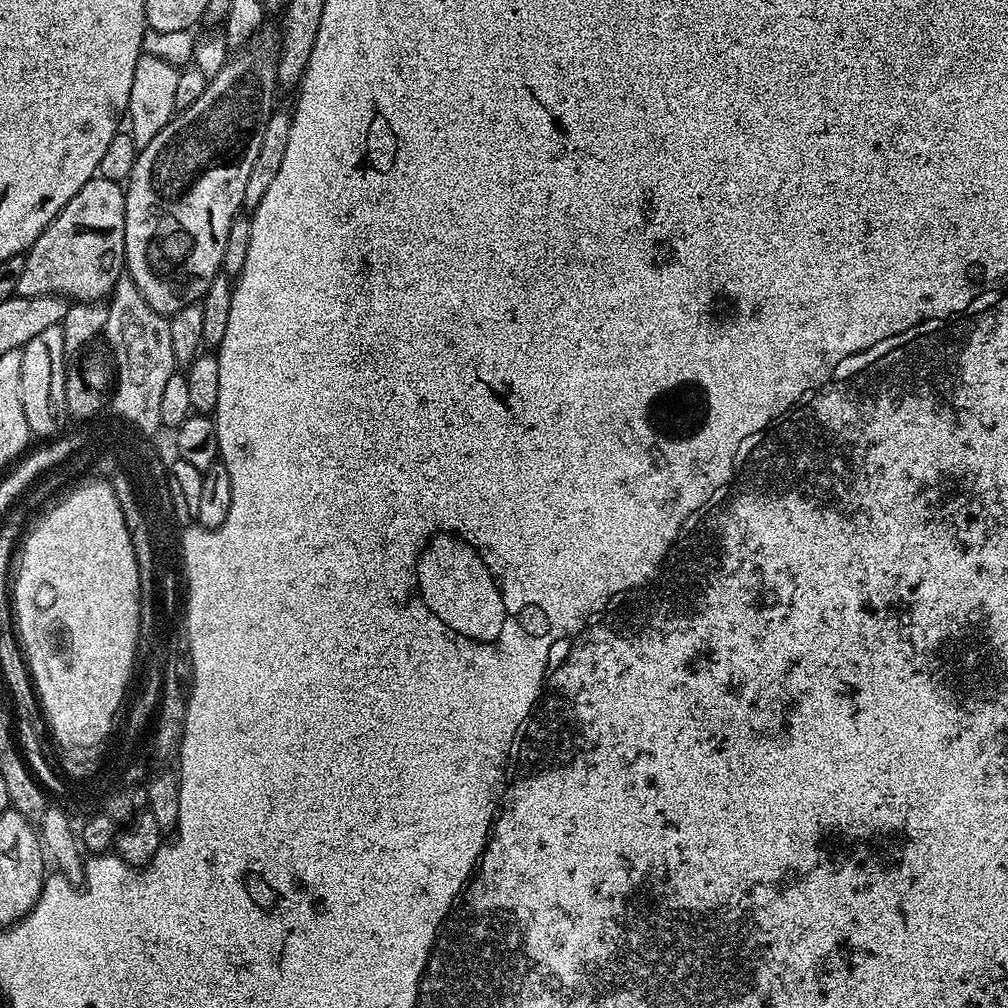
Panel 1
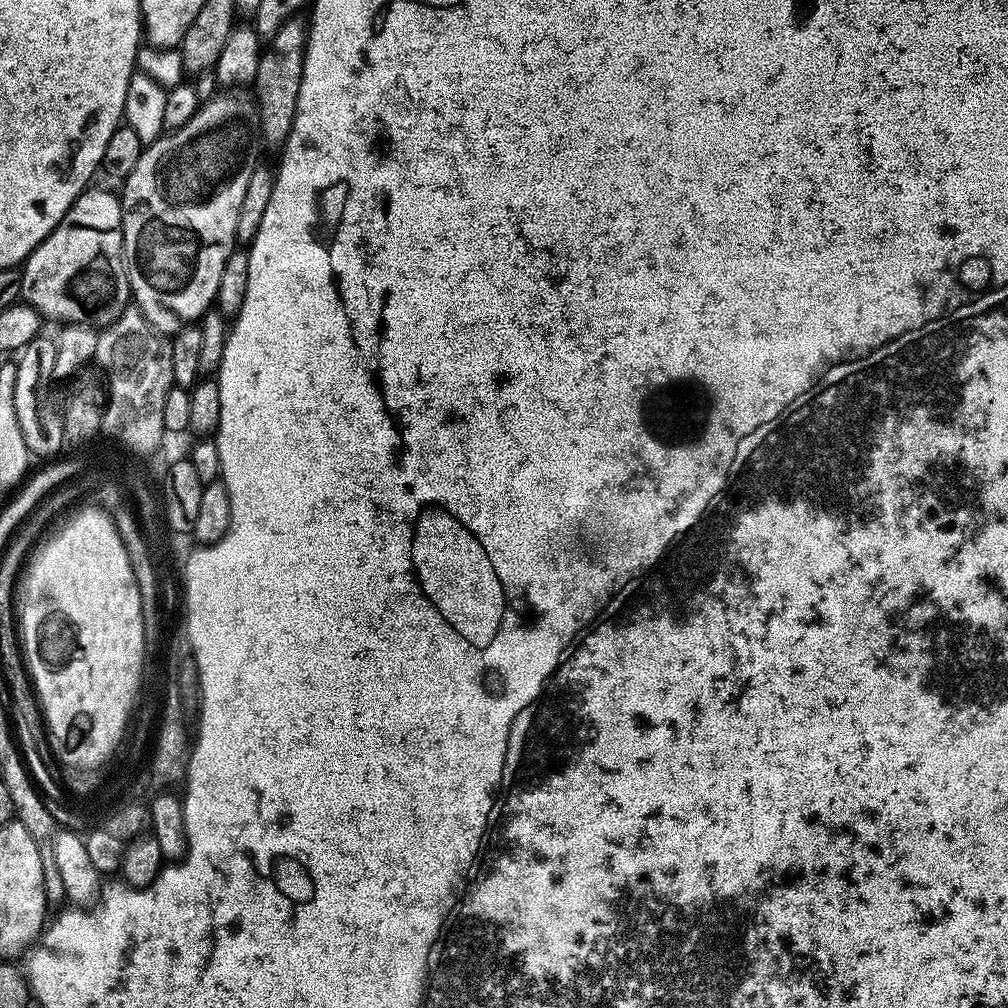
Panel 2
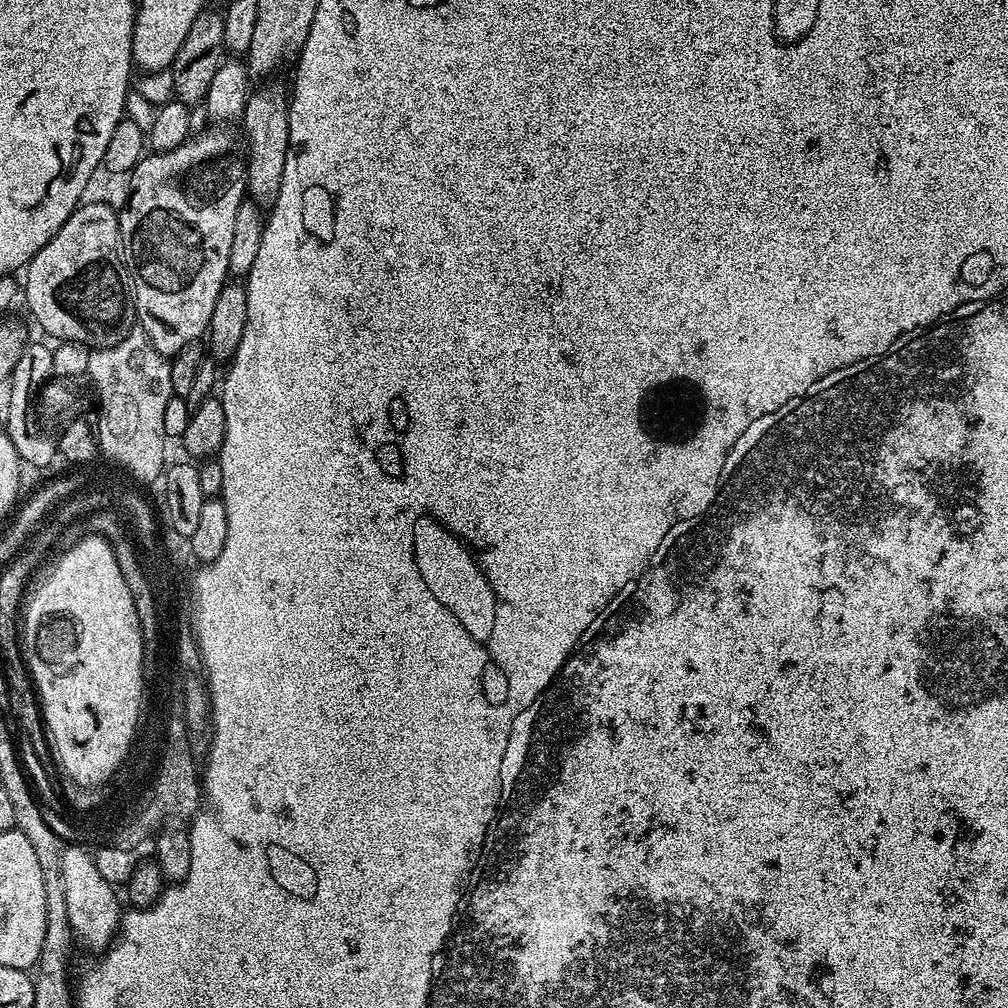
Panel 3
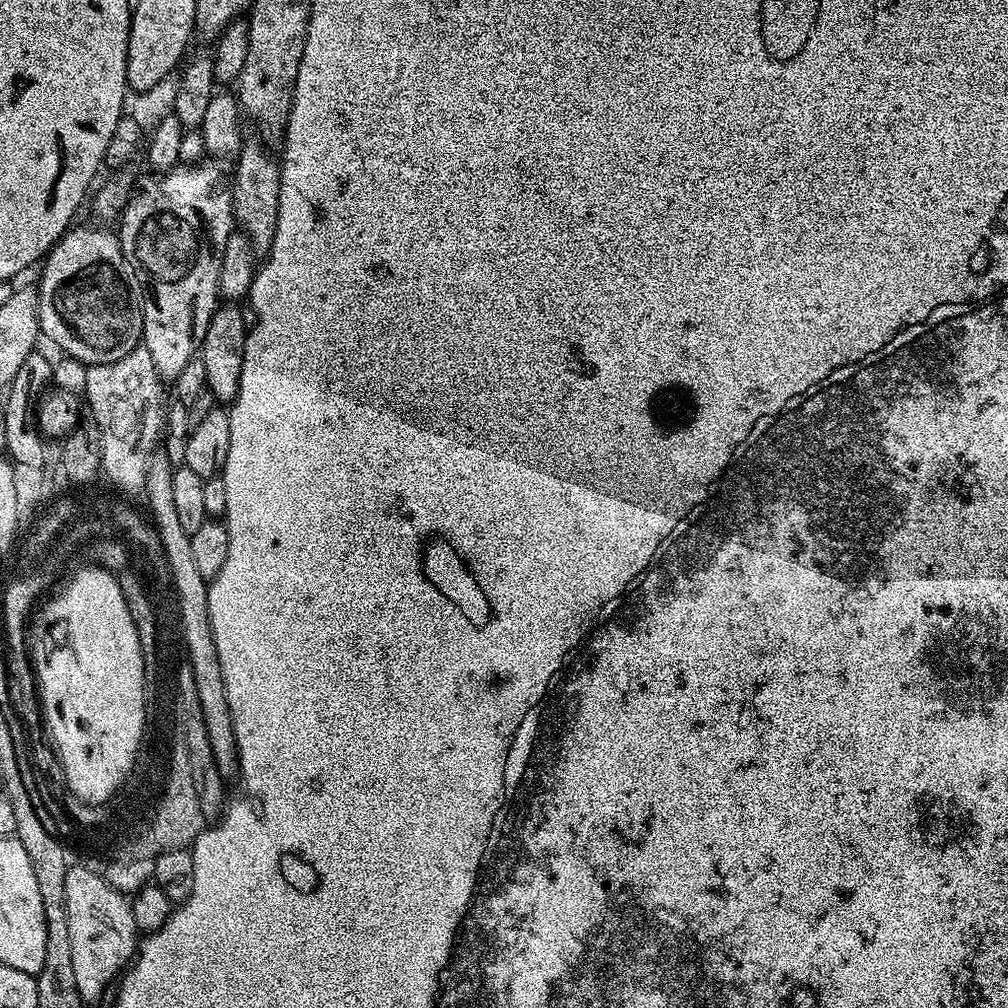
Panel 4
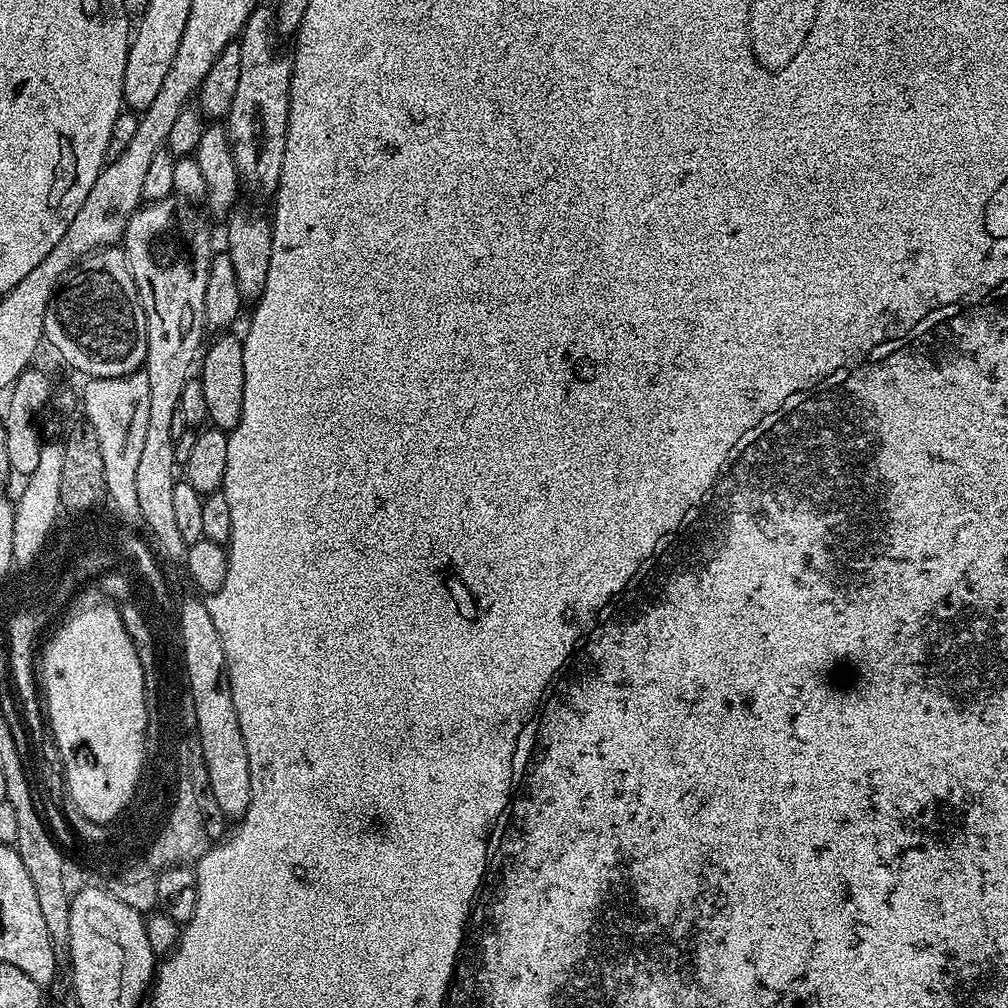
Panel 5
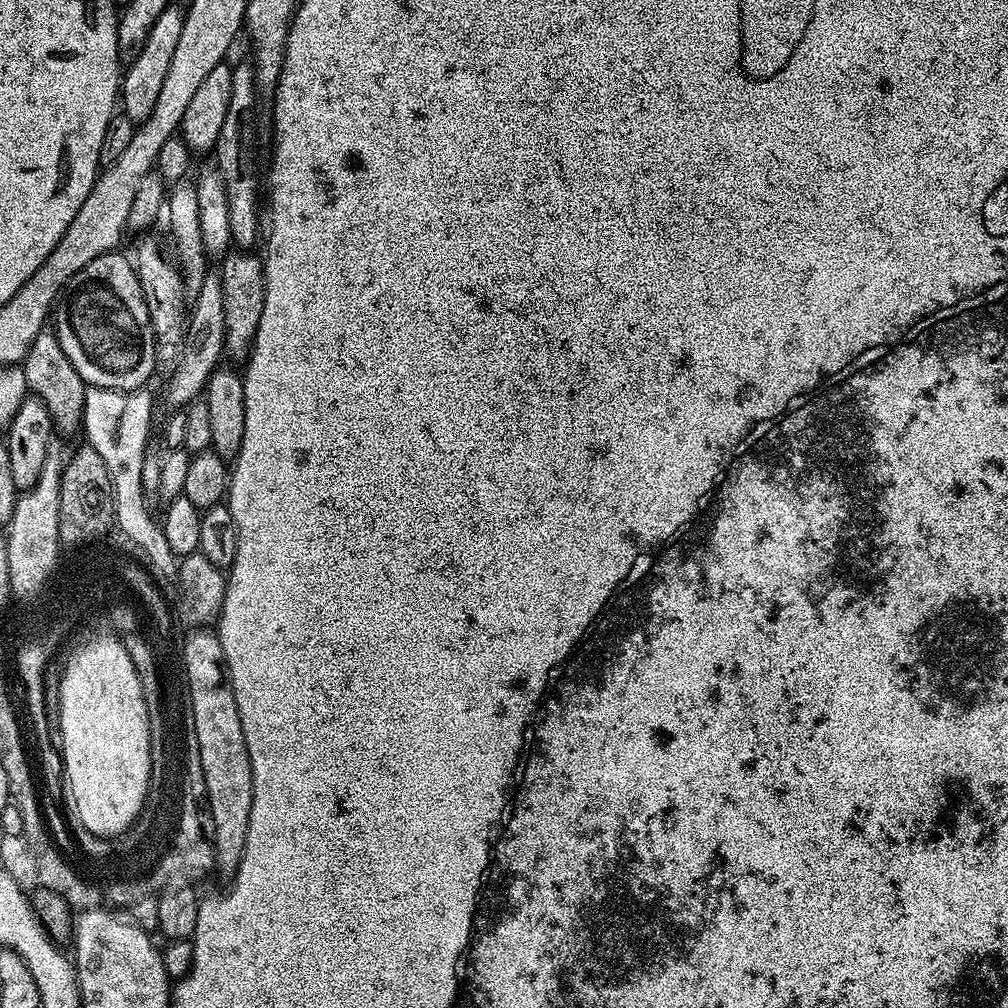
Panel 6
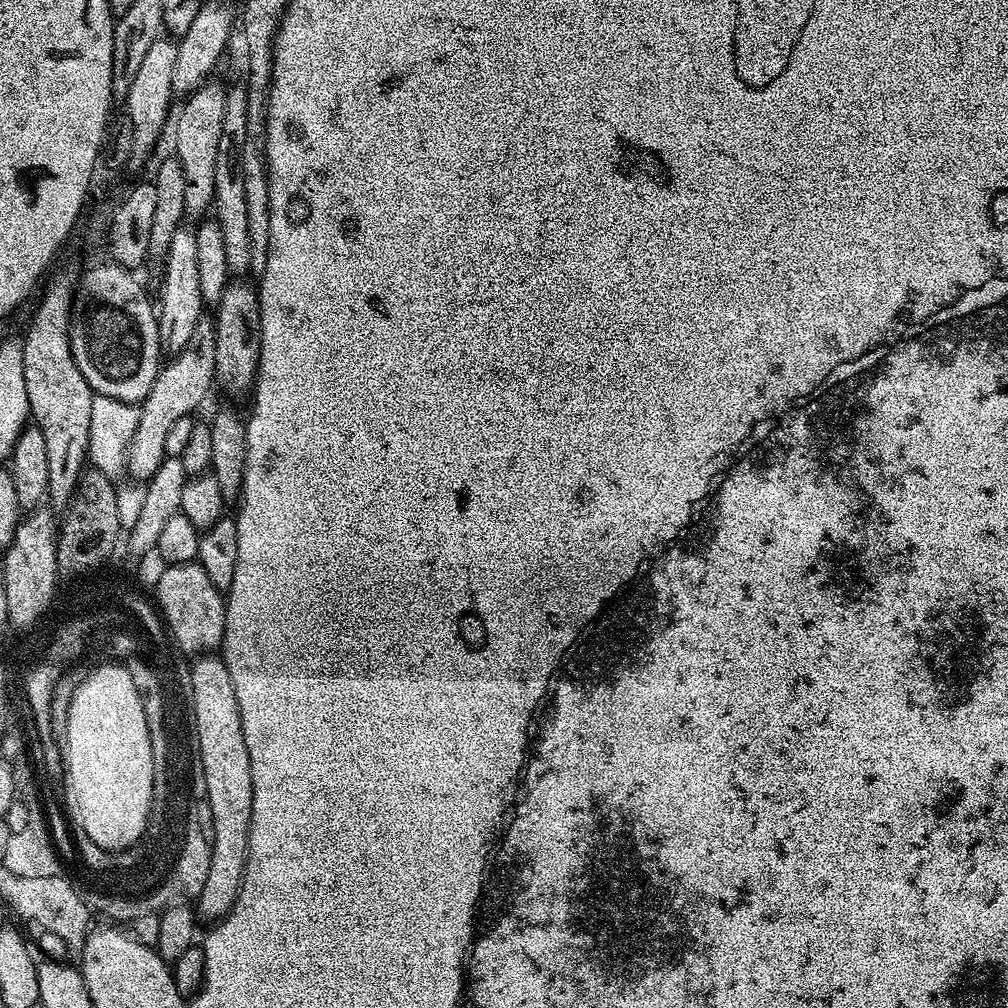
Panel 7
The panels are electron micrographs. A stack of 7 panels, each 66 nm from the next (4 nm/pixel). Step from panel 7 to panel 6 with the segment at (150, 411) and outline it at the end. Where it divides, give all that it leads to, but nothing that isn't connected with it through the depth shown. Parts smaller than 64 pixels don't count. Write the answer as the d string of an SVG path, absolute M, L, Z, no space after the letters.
M208 274L202 282L202 288L190 304L190 315L186 320L184 347L171 369L172 377L168 380L168 400L172 406L187 406L203 393L207 380L221 363L225 355L226 306L223 302L222 282L219 275Z

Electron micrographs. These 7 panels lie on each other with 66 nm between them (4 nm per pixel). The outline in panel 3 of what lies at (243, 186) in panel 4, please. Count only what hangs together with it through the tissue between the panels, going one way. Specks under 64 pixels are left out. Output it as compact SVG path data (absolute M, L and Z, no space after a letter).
M260 88L251 93L244 107L242 125L246 137L246 192L261 206L271 206L282 186L282 170L286 170L288 149L289 93L280 88Z

